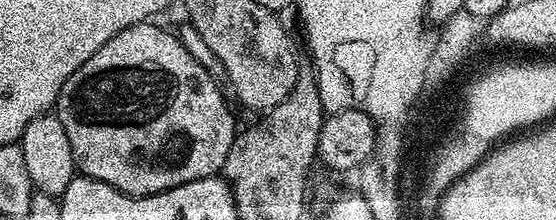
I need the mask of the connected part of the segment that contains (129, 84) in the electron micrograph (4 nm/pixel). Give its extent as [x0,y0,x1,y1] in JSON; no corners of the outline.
[54,21,238,198]

